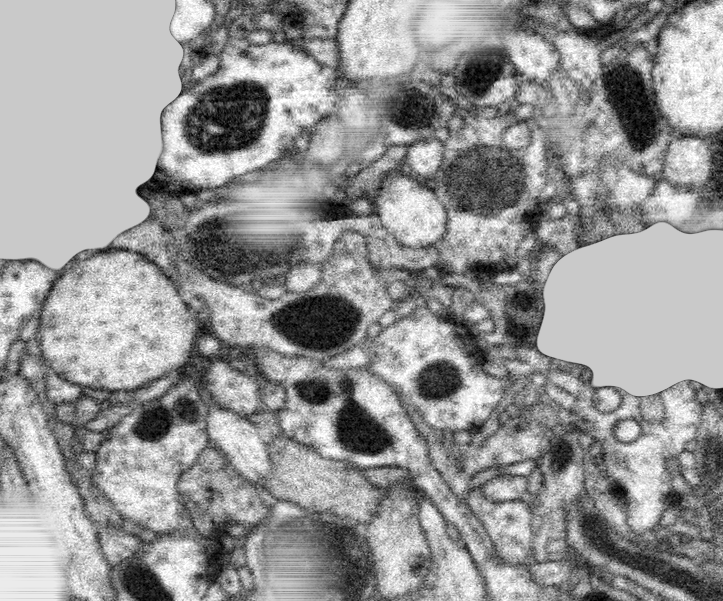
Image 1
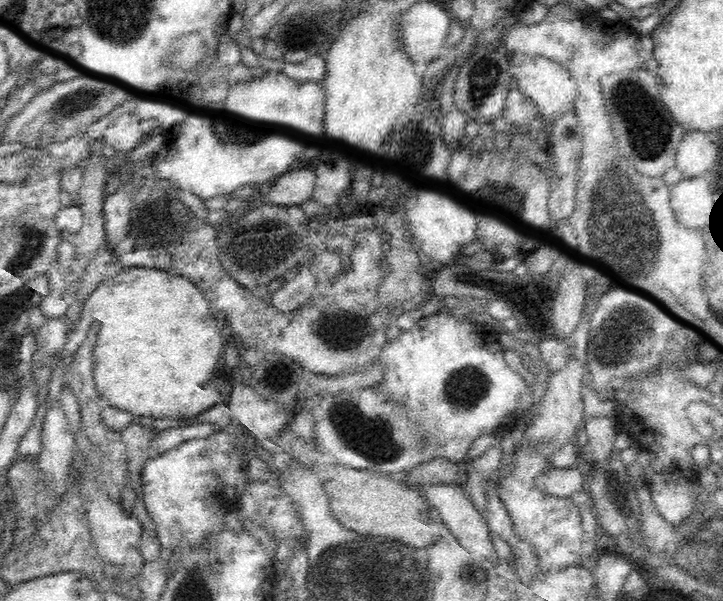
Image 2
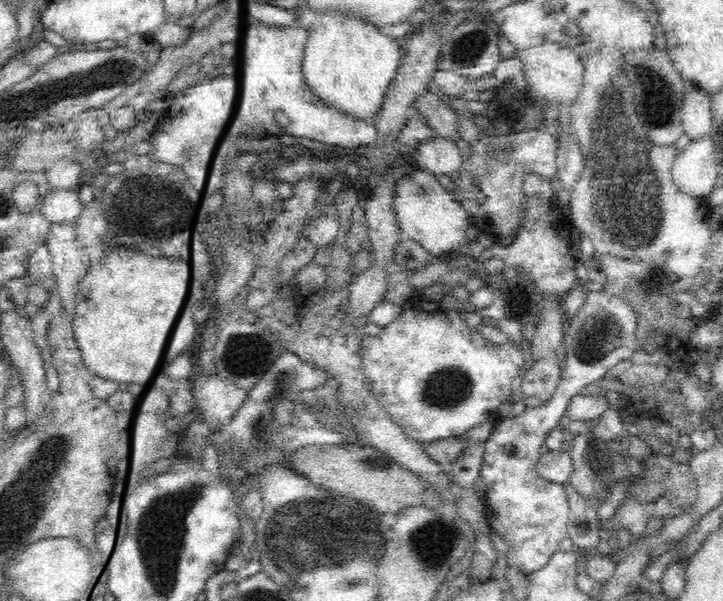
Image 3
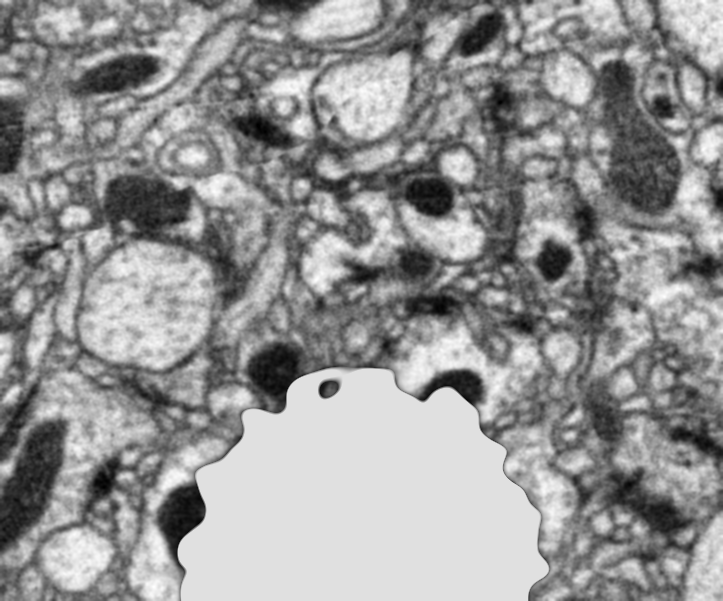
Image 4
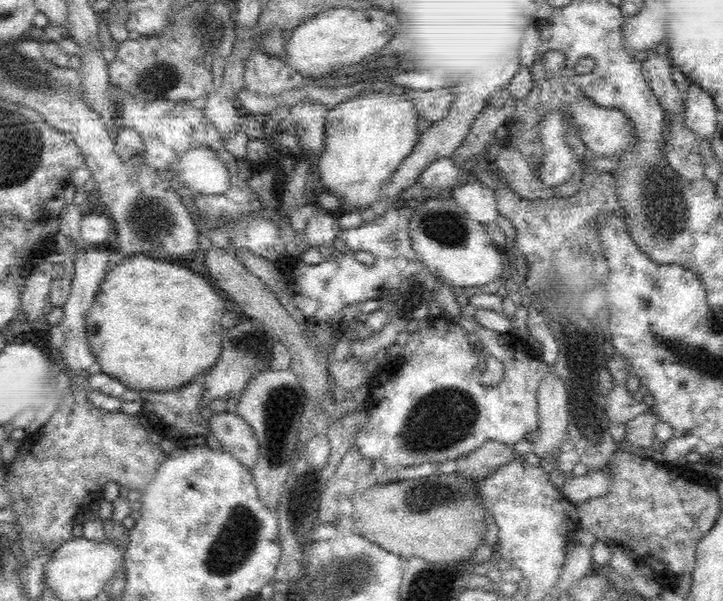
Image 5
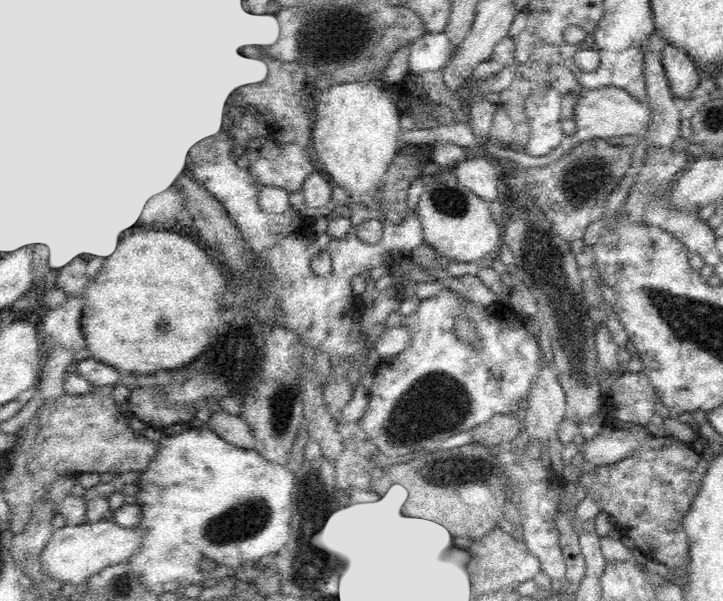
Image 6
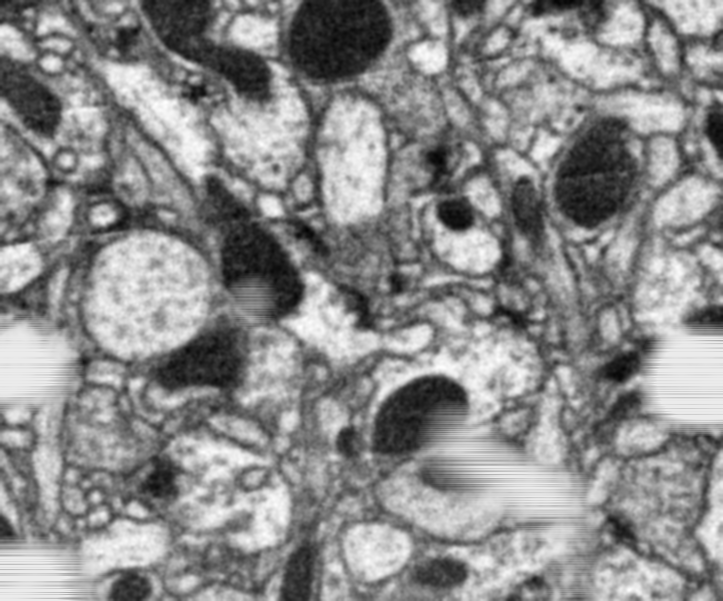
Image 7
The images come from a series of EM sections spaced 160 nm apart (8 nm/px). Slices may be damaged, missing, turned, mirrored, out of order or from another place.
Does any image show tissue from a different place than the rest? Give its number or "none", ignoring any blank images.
none

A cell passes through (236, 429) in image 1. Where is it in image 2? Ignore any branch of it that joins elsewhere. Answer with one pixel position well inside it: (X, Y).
(374, 593)

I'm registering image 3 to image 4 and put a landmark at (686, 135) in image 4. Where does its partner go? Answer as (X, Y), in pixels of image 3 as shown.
(679, 149)

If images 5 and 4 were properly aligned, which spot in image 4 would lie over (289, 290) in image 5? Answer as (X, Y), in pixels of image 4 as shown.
(285, 260)

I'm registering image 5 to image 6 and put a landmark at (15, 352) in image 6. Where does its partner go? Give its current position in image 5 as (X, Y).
(30, 364)

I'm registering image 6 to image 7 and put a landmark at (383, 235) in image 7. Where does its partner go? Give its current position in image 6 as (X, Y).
(389, 225)

